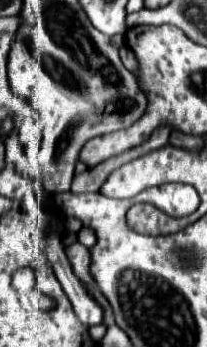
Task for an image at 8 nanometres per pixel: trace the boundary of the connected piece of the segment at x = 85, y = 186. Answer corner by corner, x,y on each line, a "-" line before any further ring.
113,157
99,163
97,167
91,167
83,173
77,173
71,183
71,193
95,193
105,183
107,175
113,171

